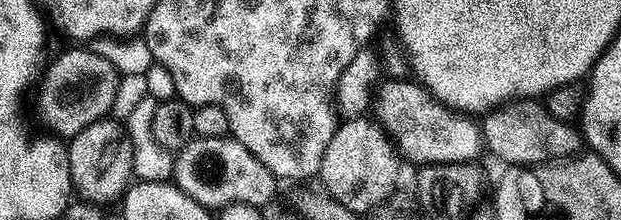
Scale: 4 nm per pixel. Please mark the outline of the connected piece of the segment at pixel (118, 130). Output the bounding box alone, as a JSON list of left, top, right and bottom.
[66,116,133,204]

